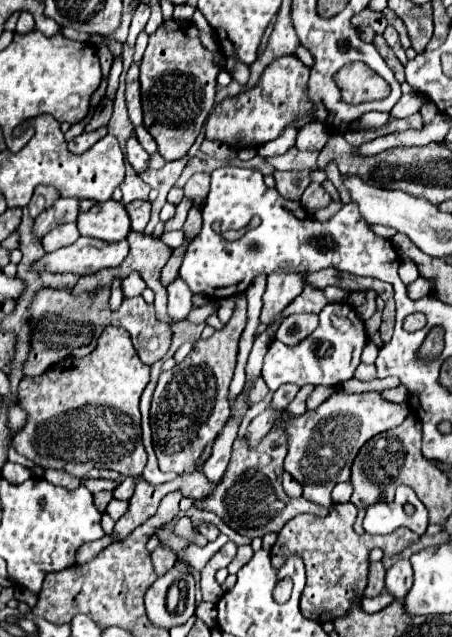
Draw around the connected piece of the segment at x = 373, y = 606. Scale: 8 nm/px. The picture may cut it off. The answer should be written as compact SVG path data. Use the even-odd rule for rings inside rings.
M383 590L379 596L373 596L373 598L363 598L363 602L361 602L361 608L363 608L365 612L373 614L373 612L379 612L379 610L387 608L391 602L393 602L391 594L389 594L387 590Z

